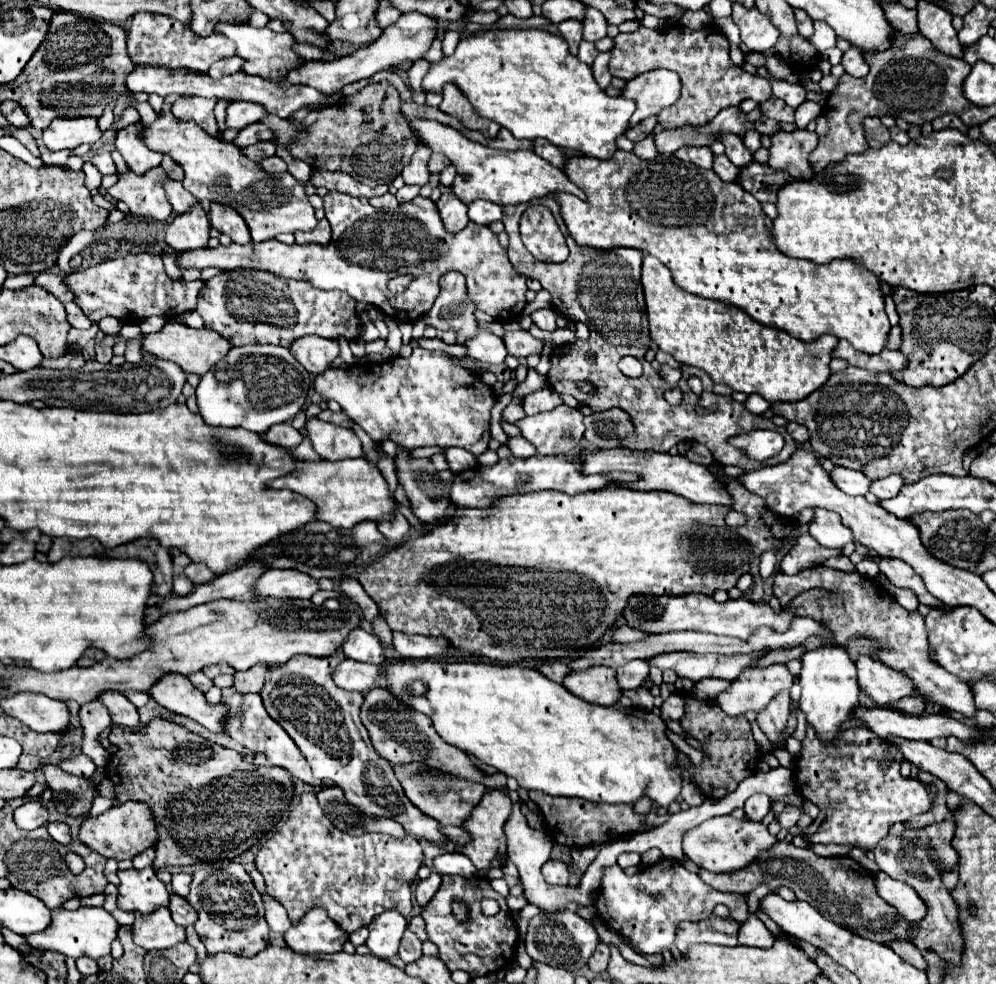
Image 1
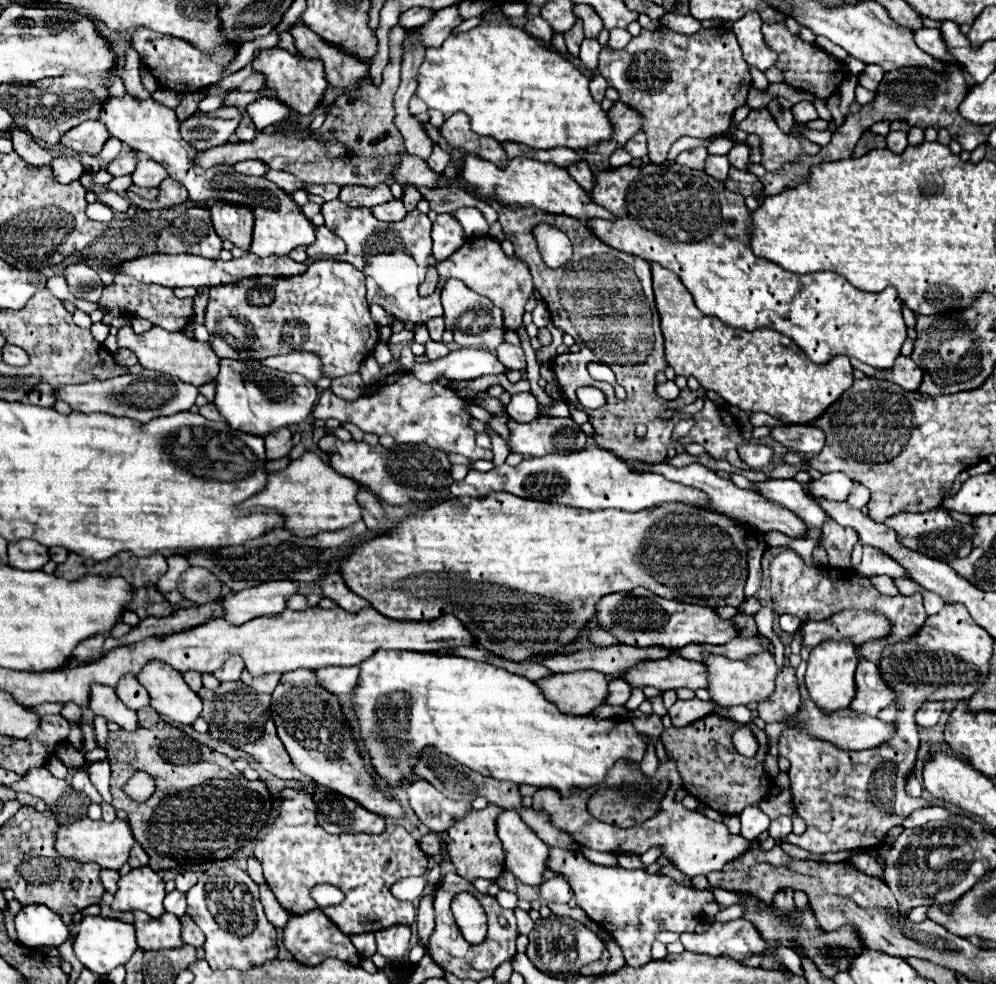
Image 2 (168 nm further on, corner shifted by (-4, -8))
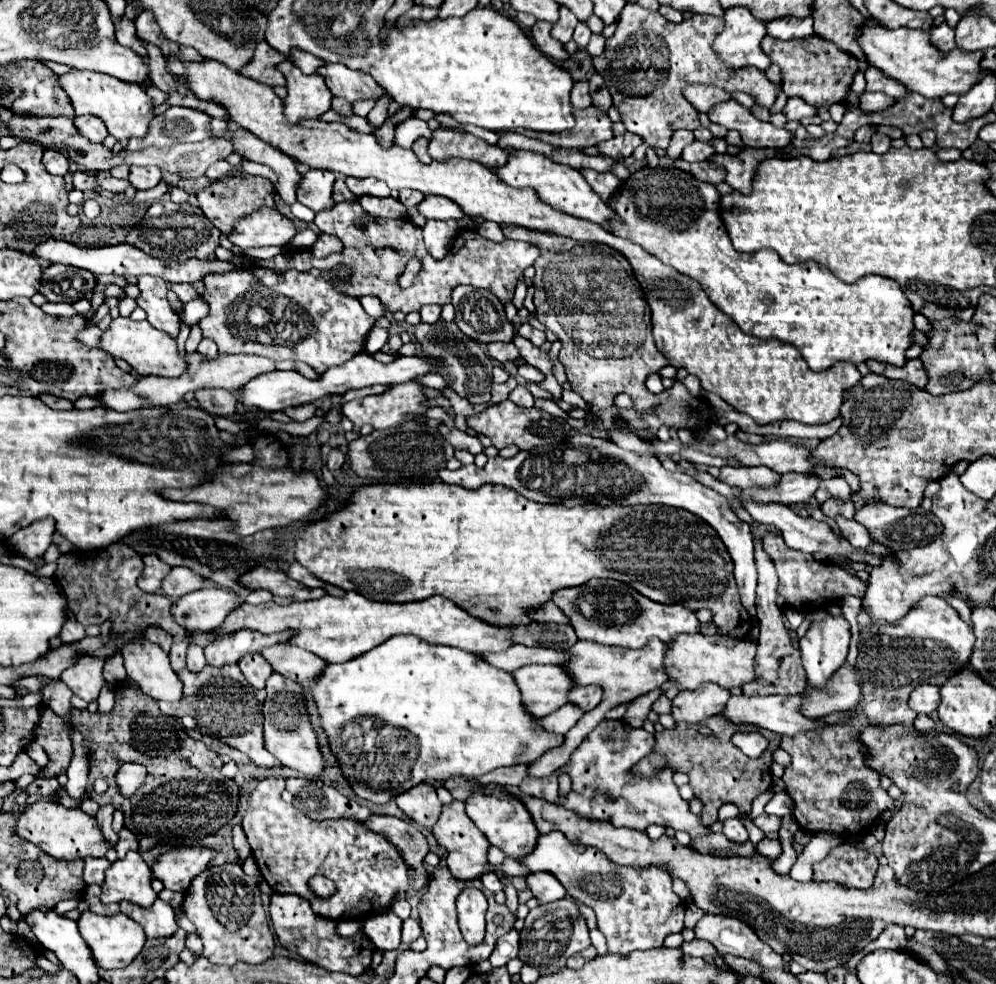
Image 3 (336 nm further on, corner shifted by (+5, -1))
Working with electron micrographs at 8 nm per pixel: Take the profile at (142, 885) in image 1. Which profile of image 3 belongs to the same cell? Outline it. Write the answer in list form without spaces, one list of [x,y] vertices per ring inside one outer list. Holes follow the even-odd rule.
[[[137,851],[127,853],[123,861],[117,859],[105,871],[101,901],[119,903],[123,899],[139,907],[151,907],[157,899],[157,893],[151,889],[151,869]]]

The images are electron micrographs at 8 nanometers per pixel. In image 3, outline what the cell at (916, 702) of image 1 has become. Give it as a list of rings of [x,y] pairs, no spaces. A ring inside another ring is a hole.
[[[919,685],[911,691],[909,697],[909,707],[915,713],[925,713],[931,715],[941,703],[941,695],[939,695],[939,687],[935,685]]]

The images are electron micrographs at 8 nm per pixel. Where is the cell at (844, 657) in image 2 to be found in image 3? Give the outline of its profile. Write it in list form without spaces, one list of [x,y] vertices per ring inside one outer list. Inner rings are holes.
[[[827,617],[813,623],[799,641],[807,685],[823,689],[835,671],[845,663],[849,651],[849,623],[845,617]]]

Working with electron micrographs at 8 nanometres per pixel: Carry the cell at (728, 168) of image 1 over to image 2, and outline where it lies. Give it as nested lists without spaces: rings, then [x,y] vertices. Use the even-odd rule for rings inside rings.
[[[708,156],[708,160],[704,162],[704,172],[708,172],[708,176],[716,180],[726,180],[728,168],[730,168],[730,162],[726,156]]]

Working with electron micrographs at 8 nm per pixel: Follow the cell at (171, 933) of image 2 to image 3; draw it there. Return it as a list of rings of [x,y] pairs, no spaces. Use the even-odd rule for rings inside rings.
[[[157,899],[149,909],[143,909],[139,905],[131,905],[129,901],[121,901],[121,911],[131,917],[133,921],[137,921],[147,939],[153,939],[153,937],[171,937],[171,933],[175,933],[177,923],[175,923],[175,913],[171,909],[169,903]]]

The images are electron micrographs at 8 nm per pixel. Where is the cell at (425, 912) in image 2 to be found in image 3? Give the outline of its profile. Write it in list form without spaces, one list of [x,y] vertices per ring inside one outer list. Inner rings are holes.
[[[405,919],[403,921],[403,943],[409,947],[417,937],[421,935],[421,925],[419,925],[419,921],[415,921],[415,919]]]

